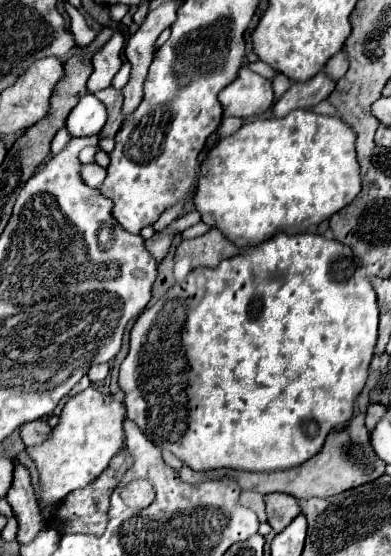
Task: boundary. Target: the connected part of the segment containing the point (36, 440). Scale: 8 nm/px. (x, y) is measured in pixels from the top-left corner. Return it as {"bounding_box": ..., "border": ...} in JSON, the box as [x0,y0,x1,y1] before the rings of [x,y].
{"bounding_box":[20,420,50,446],"border":[[[32,420],[32,422],[24,422],[20,426],[20,438],[26,446],[34,446],[40,444],[48,434],[50,434],[50,426],[44,420]]]}

